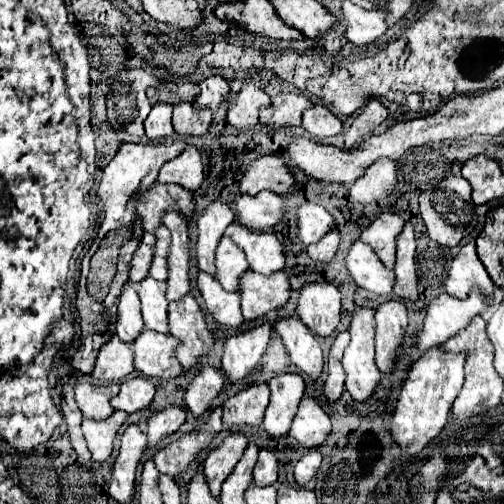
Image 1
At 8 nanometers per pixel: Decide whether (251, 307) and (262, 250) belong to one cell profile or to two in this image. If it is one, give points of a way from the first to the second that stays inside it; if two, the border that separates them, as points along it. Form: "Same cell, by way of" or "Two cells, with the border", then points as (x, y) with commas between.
Two cells, with the border (249, 269), (253, 270), (254, 272), (259, 272), (260, 274), (273, 274), (274, 272), (283, 270)

